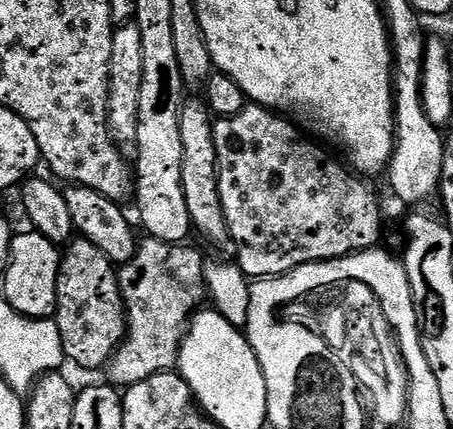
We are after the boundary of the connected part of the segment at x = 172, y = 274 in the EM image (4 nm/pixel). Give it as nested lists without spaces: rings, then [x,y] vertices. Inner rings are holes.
[[[145,237],[138,242],[135,257],[131,257],[131,261],[120,268],[121,296],[125,302],[125,318],[129,320],[129,329],[125,333],[124,341],[107,364],[108,382],[112,386],[128,389],[139,385],[139,381],[147,381],[152,375],[162,375],[178,366],[185,332],[193,316],[204,304],[201,302],[206,302],[207,299],[206,256],[201,256],[195,248],[189,246]]]

